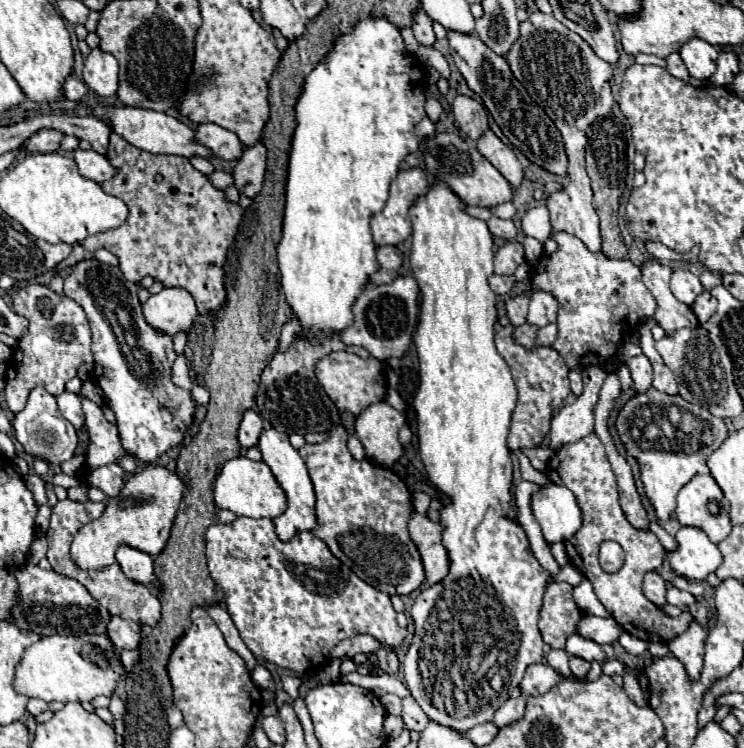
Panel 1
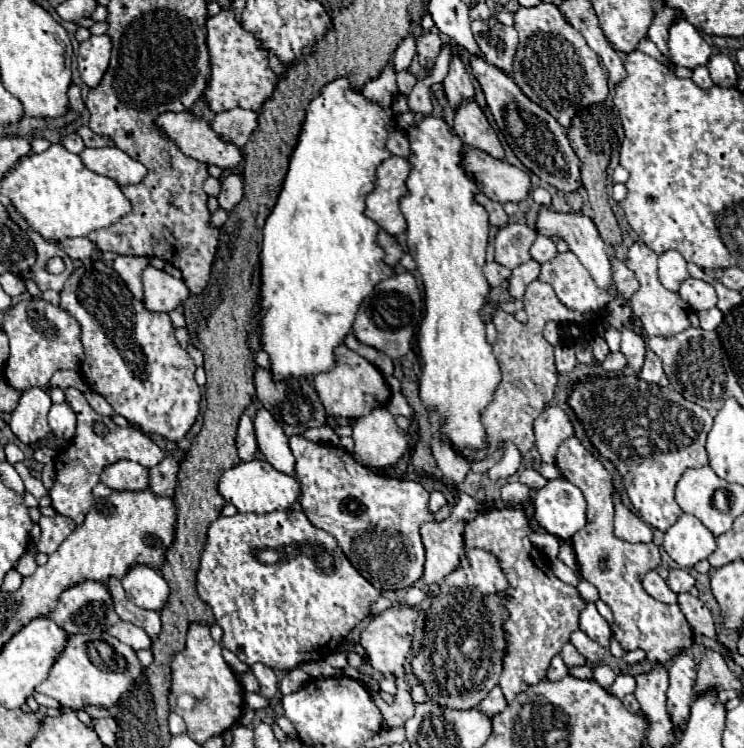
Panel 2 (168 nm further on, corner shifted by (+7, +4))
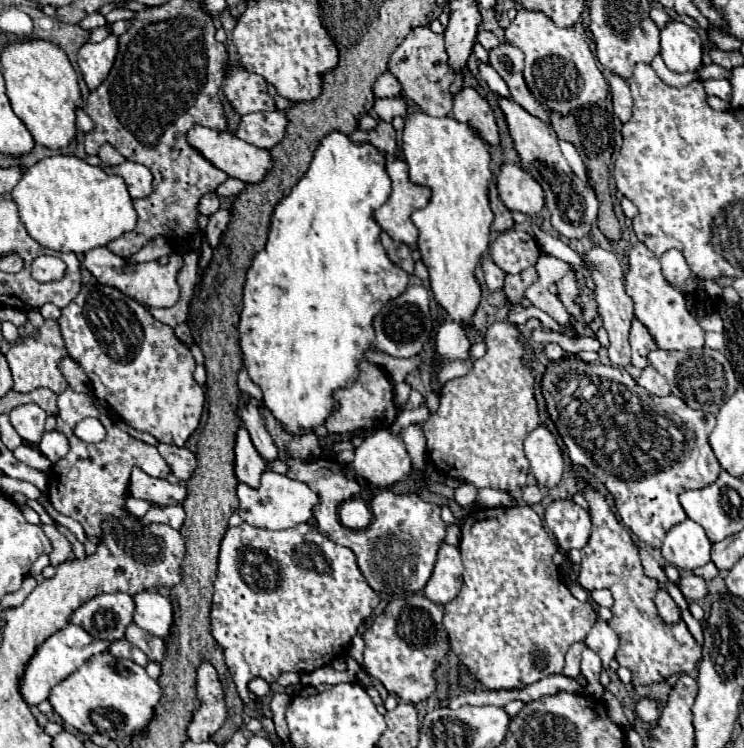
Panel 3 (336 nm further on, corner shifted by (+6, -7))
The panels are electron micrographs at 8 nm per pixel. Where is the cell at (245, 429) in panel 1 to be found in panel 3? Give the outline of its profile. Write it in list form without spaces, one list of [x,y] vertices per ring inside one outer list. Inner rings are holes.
[[[240,427],[236,435],[236,467],[234,469],[236,469],[238,481],[250,487],[260,485],[260,475],[266,469],[266,461],[260,457],[256,447],[252,445],[252,439],[246,427]]]

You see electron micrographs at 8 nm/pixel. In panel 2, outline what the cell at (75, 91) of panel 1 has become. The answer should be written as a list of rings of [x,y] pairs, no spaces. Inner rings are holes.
[[[75,84],[69,88],[69,106],[71,106],[71,110],[75,110],[75,112],[83,112],[83,110],[85,110],[85,104],[83,104],[83,100],[81,100],[81,90],[79,90]]]

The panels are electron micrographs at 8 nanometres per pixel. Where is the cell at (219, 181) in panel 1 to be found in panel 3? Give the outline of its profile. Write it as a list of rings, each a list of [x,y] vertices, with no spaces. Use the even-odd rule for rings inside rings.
[[[206,193],[200,199],[200,205],[198,205],[198,209],[200,209],[202,215],[212,215],[212,213],[218,211],[218,207],[220,207],[220,201],[218,201],[218,195],[216,193]]]

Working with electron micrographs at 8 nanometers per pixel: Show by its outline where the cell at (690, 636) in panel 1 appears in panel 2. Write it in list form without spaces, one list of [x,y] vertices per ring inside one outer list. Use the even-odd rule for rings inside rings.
[[[685,652],[673,658],[669,666],[669,690],[667,690],[667,710],[673,720],[673,728],[683,732],[689,720],[689,706],[693,700],[693,686],[697,680],[697,664]]]

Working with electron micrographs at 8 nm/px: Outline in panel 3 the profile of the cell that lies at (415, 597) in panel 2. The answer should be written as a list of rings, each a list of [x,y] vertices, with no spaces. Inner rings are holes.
[[[526,505],[472,511],[462,525],[460,553],[466,569],[464,583],[458,597],[440,607],[444,611],[444,627],[452,651],[476,675],[476,679],[492,691],[520,689],[552,673],[562,673],[568,647],[584,641],[598,619],[590,603],[578,601],[568,587],[560,583],[558,569],[552,563],[556,549],[556,541],[546,533],[540,517]]]

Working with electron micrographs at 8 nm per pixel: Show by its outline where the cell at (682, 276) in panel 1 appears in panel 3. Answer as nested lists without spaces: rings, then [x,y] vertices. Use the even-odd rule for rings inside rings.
[[[670,249],[666,251],[662,257],[660,257],[660,263],[662,263],[662,275],[666,277],[666,281],[672,285],[672,287],[684,287],[686,281],[690,279],[690,267],[684,259],[684,255],[676,249]]]

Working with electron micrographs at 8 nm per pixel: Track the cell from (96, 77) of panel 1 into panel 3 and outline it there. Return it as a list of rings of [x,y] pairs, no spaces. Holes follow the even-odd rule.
[[[108,35],[100,43],[84,43],[80,47],[78,67],[80,67],[82,77],[90,91],[96,89],[110,73],[110,69],[114,65],[116,51],[118,51],[118,39],[114,35]]]

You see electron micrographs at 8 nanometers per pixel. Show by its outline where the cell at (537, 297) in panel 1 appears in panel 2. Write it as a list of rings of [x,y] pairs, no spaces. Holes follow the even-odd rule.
[[[531,282],[525,292],[525,314],[527,322],[515,320],[513,314],[503,312],[501,308],[493,314],[493,324],[497,328],[497,342],[493,354],[501,368],[501,382],[493,394],[491,404],[481,412],[481,422],[485,426],[487,448],[469,450],[463,448],[461,454],[467,460],[485,460],[499,448],[499,442],[513,442],[521,454],[527,454],[533,444],[533,420],[543,412],[543,408],[553,400],[553,390],[557,384],[557,368],[553,362],[553,346],[543,338],[543,326],[549,320],[589,320],[591,314],[577,312],[559,302],[553,288],[545,282]]]

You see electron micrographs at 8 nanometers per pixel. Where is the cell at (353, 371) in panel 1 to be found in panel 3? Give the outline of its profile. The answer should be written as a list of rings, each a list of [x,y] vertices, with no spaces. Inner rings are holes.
[[[368,361],[360,363],[358,377],[352,387],[338,389],[334,393],[334,401],[338,403],[338,407],[326,419],[326,429],[330,433],[352,433],[358,429],[388,429],[388,427],[392,427],[392,423],[398,415],[398,409],[394,403],[392,383],[390,383],[388,375],[380,367],[376,367]]]

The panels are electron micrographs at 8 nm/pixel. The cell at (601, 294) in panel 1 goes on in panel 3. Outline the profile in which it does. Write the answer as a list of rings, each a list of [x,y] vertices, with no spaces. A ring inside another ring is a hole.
[[[568,271],[568,273],[556,283],[556,287],[558,287],[558,297],[560,297],[560,301],[564,303],[566,311],[568,311],[572,317],[580,317],[580,315],[582,315],[582,307],[576,303],[576,297],[578,297],[582,291],[580,291],[576,273],[574,273],[574,271]]]

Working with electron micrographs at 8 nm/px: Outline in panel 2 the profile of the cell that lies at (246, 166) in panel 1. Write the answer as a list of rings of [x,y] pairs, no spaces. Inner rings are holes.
[[[231,174],[231,176],[223,178],[221,180],[221,192],[217,196],[219,208],[231,212],[241,202],[241,198],[243,198],[243,180],[241,180],[241,176]]]

